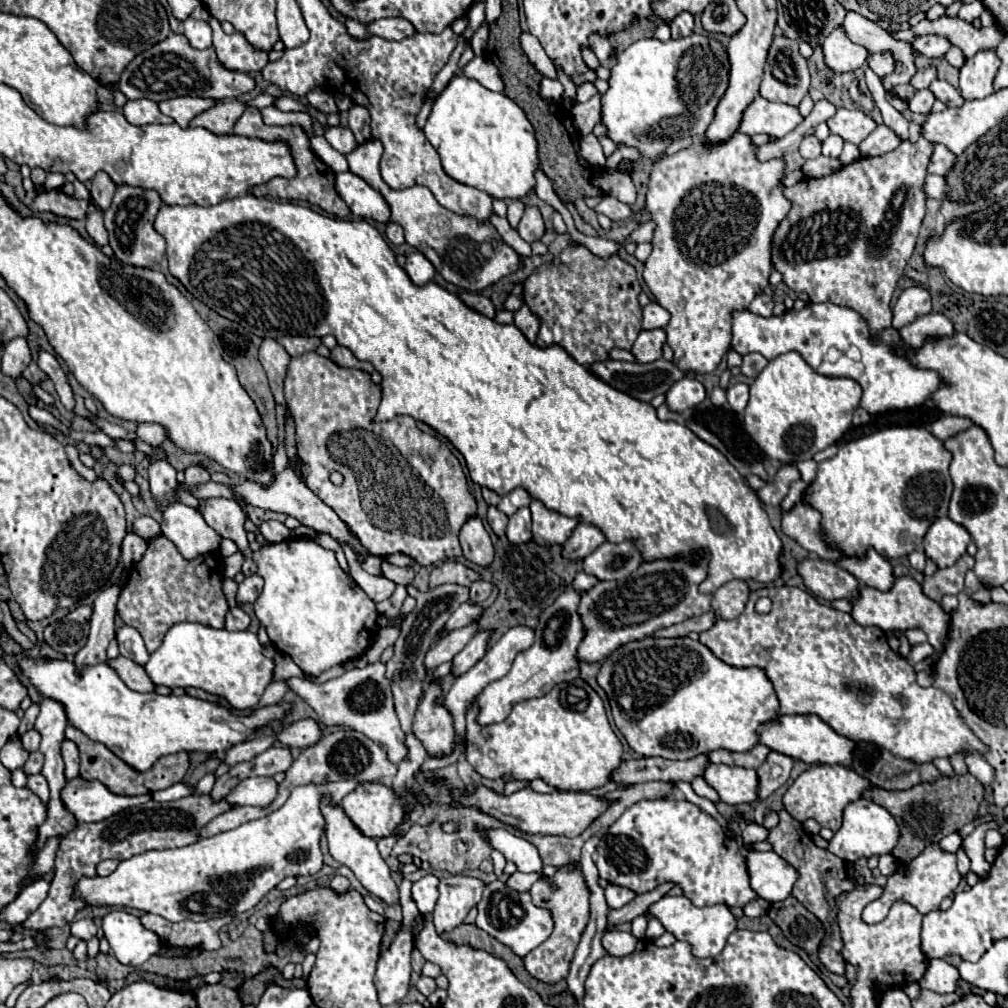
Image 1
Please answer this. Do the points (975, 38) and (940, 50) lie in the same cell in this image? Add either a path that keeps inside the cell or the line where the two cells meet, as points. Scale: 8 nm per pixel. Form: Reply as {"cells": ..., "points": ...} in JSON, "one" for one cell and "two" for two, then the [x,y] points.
{"cells":"two","points":[[912,43],[913,39],[916,36],[935,34],[944,37],[946,40],[949,40],[952,43],[952,46]]}

